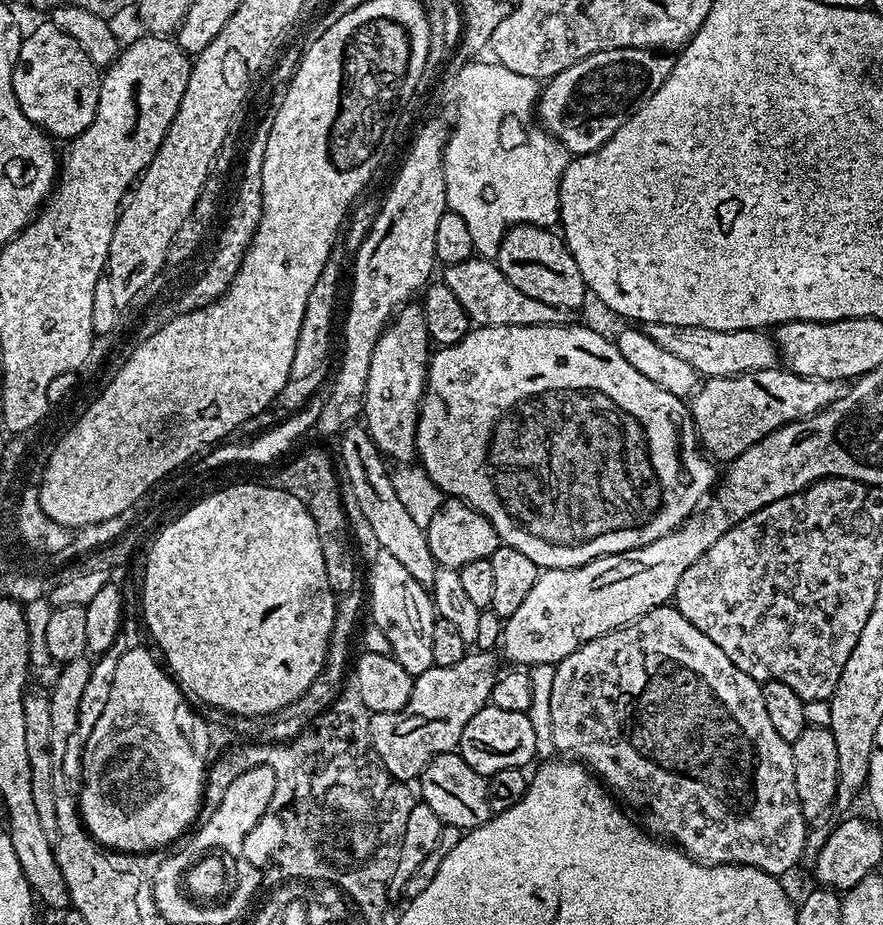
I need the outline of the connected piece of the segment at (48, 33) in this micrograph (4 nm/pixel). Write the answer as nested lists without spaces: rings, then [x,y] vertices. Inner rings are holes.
[[[50,22],[40,24],[32,33],[25,35],[20,42],[20,53],[12,68],[14,98],[30,122],[34,122],[48,133],[49,137],[81,136],[94,122],[100,97],[101,69],[66,34]]]

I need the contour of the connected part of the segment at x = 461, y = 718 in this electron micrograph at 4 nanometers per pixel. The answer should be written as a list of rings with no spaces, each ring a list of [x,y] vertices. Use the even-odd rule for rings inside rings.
[[[472,650],[462,662],[454,662],[454,666],[434,666],[413,679],[410,698],[402,710],[372,713],[372,749],[393,779],[415,781],[435,756],[453,751],[459,745],[466,722],[492,699],[492,687],[498,675],[494,657],[492,652]]]

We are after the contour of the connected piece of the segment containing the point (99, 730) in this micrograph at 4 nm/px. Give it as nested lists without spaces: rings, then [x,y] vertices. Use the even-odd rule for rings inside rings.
[[[146,649],[123,651],[108,703],[83,743],[83,788],[78,799],[81,820],[97,843],[124,854],[154,852],[176,839],[201,811],[208,765],[205,756],[209,753],[208,722],[194,712],[185,697],[177,681]],[[187,724],[191,725],[190,737],[185,730]]]

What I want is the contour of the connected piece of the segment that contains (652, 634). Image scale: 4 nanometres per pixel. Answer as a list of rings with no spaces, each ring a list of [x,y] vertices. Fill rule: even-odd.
[[[676,607],[651,608],[624,627],[615,628],[612,632],[606,632],[580,644],[578,650],[562,658],[560,663],[555,665],[555,669],[554,687],[550,690],[551,747],[560,751],[557,753],[567,754],[583,762],[605,785],[617,784],[634,807],[648,807],[653,822],[665,832],[663,835],[679,845],[693,861],[702,864],[736,864],[746,868],[757,868],[770,876],[780,878],[783,877],[783,872],[790,871],[799,862],[800,856],[805,855],[804,847],[808,841],[809,825],[800,810],[794,786],[792,745],[779,737],[766,715],[765,694],[761,681],[750,678],[750,674],[738,670],[738,666],[734,666],[734,662],[730,662],[730,658],[726,658],[726,654],[722,654],[722,650],[718,650],[718,646],[714,646],[714,642],[710,642],[710,638],[706,638],[702,630],[695,628]]]

